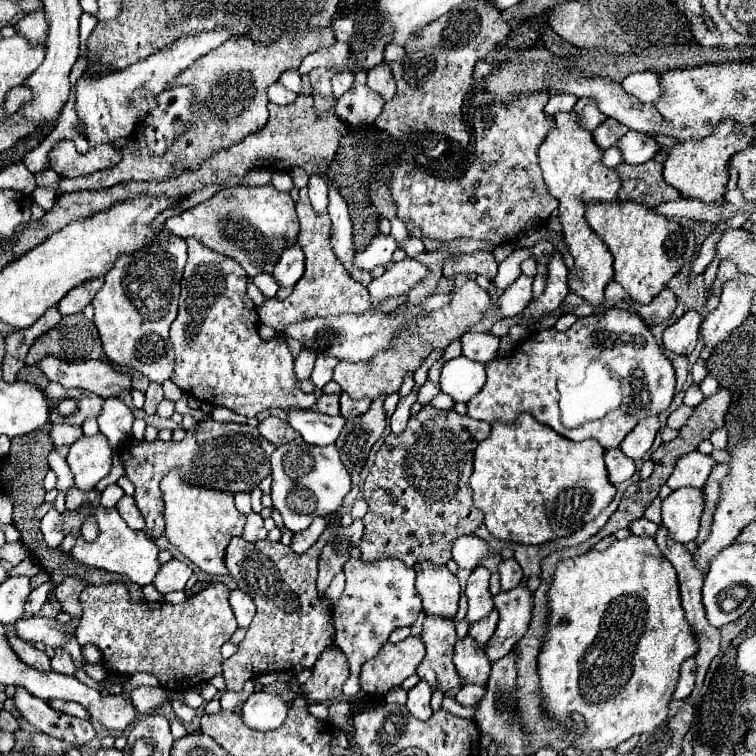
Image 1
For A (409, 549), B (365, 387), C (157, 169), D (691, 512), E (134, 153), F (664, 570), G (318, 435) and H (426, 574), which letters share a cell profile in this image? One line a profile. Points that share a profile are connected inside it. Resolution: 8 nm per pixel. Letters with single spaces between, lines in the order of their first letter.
A
B
C E
D
F
G
H

